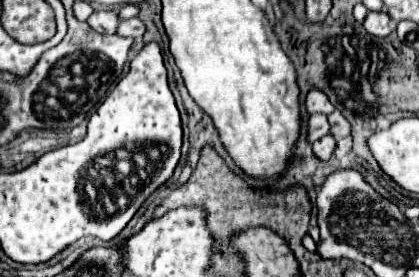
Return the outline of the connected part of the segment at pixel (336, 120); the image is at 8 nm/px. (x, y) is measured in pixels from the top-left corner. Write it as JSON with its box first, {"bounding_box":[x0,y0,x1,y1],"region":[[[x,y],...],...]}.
{"bounding_box":[328,111,350,141],"region":[[[334,111],[328,115],[328,123],[330,123],[330,135],[338,141],[346,135],[350,135],[350,123],[344,119],[344,115],[340,111]]]}

